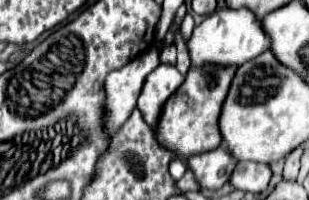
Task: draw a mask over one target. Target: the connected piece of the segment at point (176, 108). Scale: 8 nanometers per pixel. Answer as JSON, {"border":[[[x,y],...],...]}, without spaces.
{"border":[[[204,66],[192,68],[190,74],[186,74],[184,84],[162,106],[162,112],[154,128],[154,138],[164,150],[170,150],[170,154],[188,160],[192,154],[204,154],[220,146],[222,136],[218,130],[218,116],[234,70],[236,68]]]}

